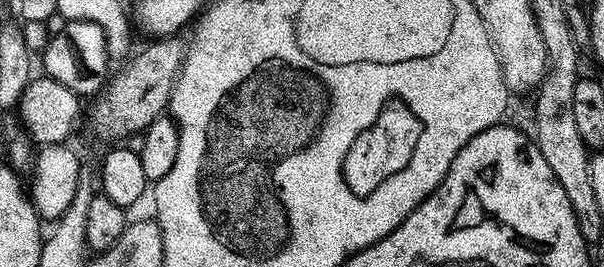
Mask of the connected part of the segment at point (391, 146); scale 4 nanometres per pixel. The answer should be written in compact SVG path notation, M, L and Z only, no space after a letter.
M399 100L386 103L379 116L372 122L371 128L365 129L356 137L355 143L344 157L344 182L351 192L360 198L376 193L383 180L389 179L410 162L411 156L417 151L420 135L421 122L409 106Z

